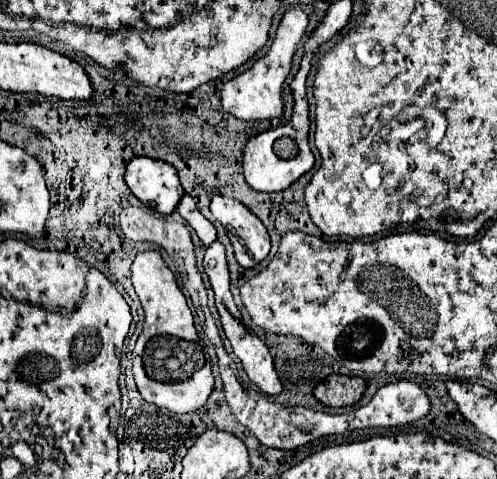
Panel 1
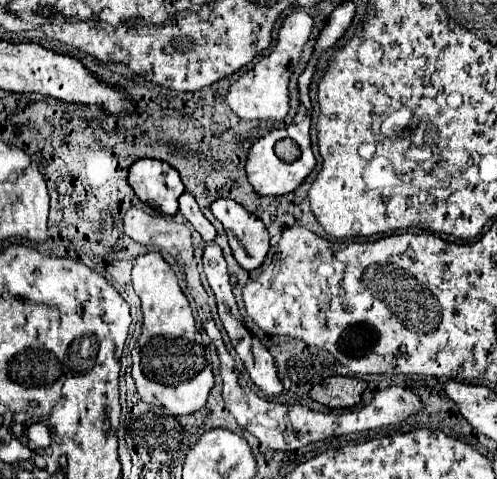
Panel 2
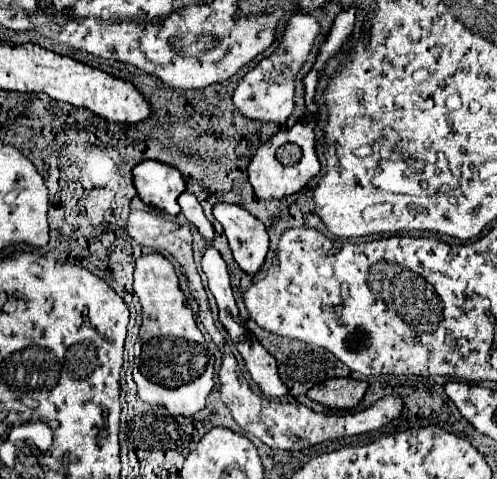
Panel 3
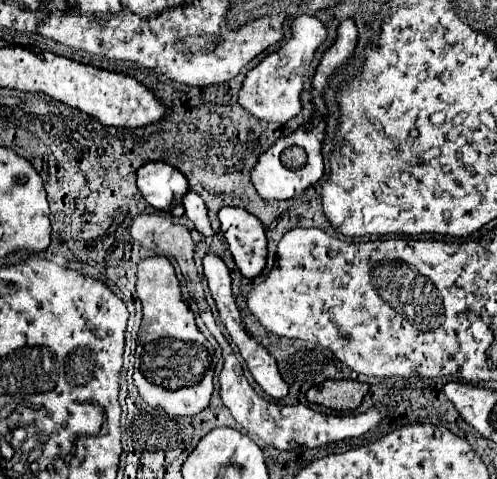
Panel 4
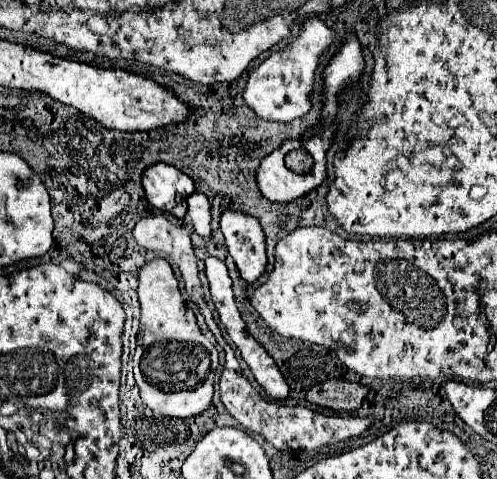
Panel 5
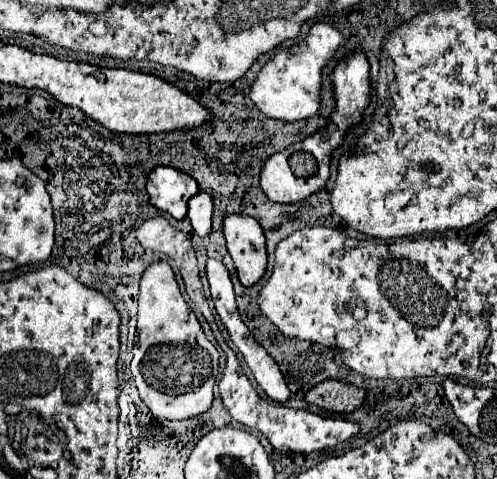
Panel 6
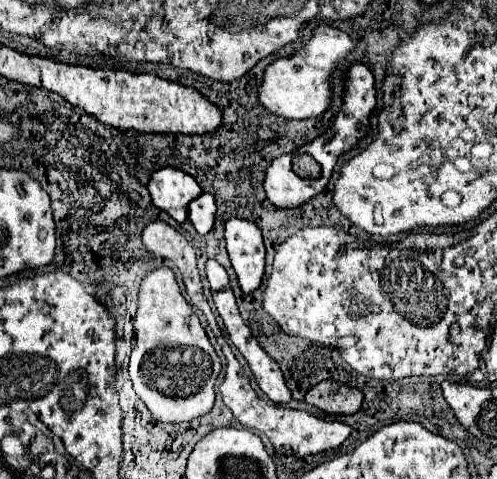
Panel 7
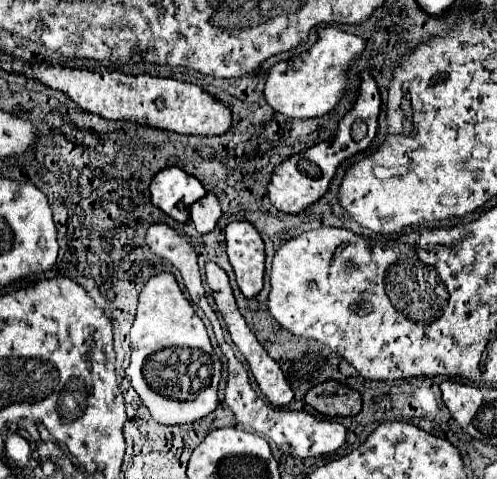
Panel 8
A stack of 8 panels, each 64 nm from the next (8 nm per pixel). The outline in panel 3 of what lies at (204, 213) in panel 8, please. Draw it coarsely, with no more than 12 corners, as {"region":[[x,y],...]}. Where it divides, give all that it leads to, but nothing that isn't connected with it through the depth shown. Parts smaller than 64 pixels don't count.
{"region":[[190,192],[180,194],[182,214],[206,240],[214,228],[204,216],[200,202]]}

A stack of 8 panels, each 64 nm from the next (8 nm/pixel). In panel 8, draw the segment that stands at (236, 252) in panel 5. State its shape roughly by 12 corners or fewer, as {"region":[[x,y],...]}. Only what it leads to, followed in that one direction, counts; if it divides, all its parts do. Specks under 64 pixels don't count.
{"region":[[242,220],[226,226],[226,250],[246,298],[262,290],[264,242]]}

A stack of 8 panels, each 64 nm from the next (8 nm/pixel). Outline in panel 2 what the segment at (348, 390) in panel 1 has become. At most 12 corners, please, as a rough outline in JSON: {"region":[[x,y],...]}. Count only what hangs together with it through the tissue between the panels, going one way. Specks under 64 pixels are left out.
{"region":[[330,376],[310,390],[328,408],[360,402],[366,382]]}

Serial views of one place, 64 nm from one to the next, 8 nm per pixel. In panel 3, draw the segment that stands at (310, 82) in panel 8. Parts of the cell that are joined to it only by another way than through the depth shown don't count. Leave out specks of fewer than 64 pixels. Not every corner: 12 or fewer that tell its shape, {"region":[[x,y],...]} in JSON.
{"region":[[294,14],[276,52],[236,86],[250,120],[284,124],[320,26]]}

